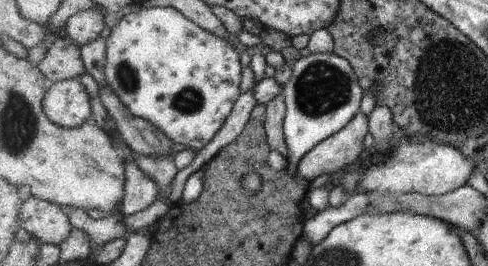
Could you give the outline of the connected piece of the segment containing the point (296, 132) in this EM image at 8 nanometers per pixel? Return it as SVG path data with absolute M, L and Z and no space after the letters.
M338 53L311 54L295 61L291 77L282 88L287 111L283 119L283 134L289 149L286 173L293 173L305 153L321 141L333 137L359 111L364 91L359 85L352 64Z

